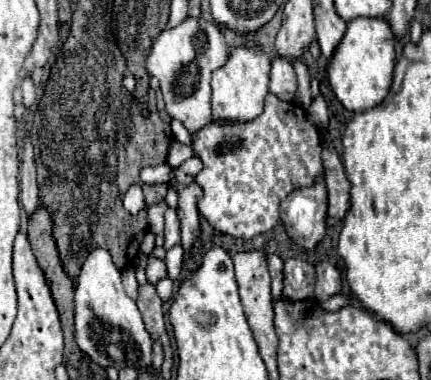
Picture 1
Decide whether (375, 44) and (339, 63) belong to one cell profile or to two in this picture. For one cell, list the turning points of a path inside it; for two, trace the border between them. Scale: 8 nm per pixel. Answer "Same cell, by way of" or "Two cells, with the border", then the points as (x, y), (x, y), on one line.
Same cell, by way of (357, 49)

